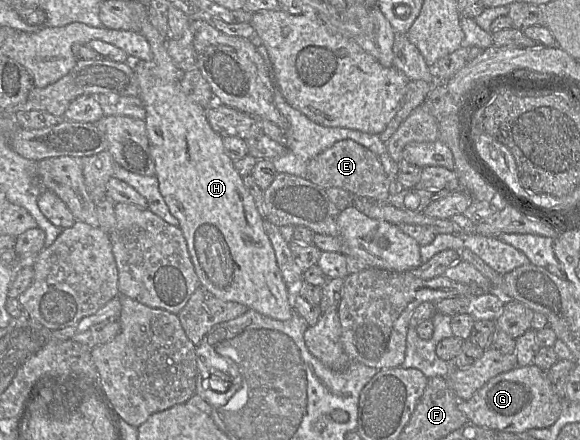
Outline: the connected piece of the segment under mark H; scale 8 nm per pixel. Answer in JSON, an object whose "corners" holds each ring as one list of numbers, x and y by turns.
{"corners":[[149,19,145,21,141,27,140,34,144,36,151,48,152,59,150,61,131,61,133,62,133,71,136,75,139,94,138,97,142,101,146,110,145,125,147,130,147,137,149,140,149,149,152,159,155,164,155,176,158,179,159,190,164,198,171,214,178,219,179,228,187,242,188,251,193,262,195,272,198,276,201,286,205,287,217,298,224,301,233,301,241,303,247,306,249,309,253,309,262,315,270,317,272,319,286,321,293,315,292,306,292,291,288,288,283,280,281,271,276,261,275,251,272,247,270,239,264,230,264,216,259,208,256,206,253,197,243,184,243,178,239,175,234,167,234,162,227,156,224,151,223,137,216,133,208,123,206,117,206,109,197,103,191,101,180,89,180,79,185,72,178,69,172,62,167,52,168,37,161,35,158,30,150,23]]}

